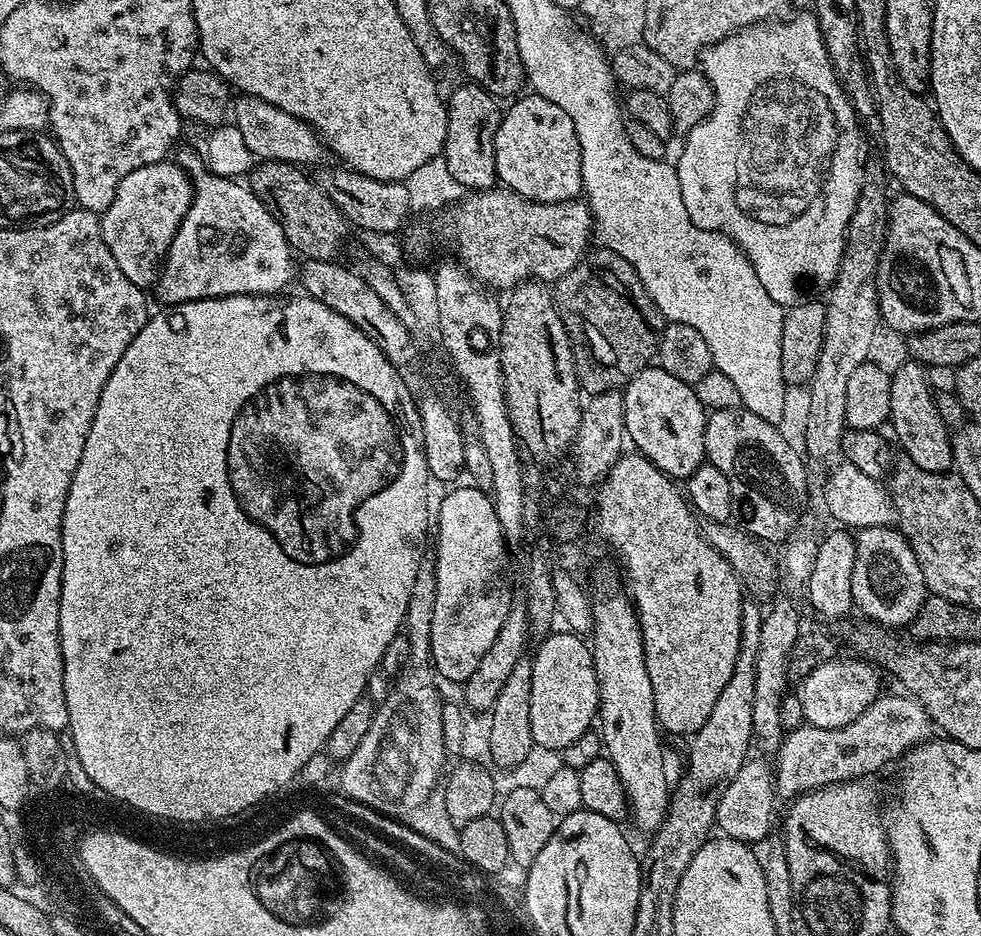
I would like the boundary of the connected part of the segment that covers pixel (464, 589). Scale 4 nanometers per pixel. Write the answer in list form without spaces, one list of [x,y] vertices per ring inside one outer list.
[[[456,488],[444,501],[440,504],[440,513],[434,516],[434,532],[436,528],[436,549],[434,555],[436,557],[436,585],[438,586],[438,594],[434,598],[434,622],[430,626],[430,646],[432,647],[432,667],[435,668],[437,677],[441,681],[453,680],[457,686],[463,685],[468,681],[470,676],[474,674],[474,670],[478,669],[478,664],[485,657],[486,650],[494,645],[494,638],[498,635],[498,630],[502,627],[502,622],[506,619],[507,611],[510,610],[511,594],[513,585],[508,582],[508,576],[504,573],[504,547],[506,541],[502,530],[498,526],[498,514],[496,506],[492,503],[491,495],[487,491],[484,492],[480,488]]]

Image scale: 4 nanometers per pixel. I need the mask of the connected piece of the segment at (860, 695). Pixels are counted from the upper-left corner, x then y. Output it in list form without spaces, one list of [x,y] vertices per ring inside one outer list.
[[[862,658],[840,659],[824,660],[800,682],[798,694],[802,698],[805,723],[815,728],[840,729],[848,725],[856,720],[880,694],[875,667],[869,661]]]

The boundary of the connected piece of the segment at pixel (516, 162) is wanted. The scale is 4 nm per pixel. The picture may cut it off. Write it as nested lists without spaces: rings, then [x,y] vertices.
[[[535,94],[527,95],[513,99],[509,103],[513,104],[509,108],[507,105],[500,117],[498,134],[494,138],[494,158],[499,183],[509,192],[516,192],[522,198],[534,202],[567,204],[575,201],[582,192],[582,150],[578,146],[574,122],[570,122],[570,114],[566,114],[562,106],[554,106],[554,102]]]

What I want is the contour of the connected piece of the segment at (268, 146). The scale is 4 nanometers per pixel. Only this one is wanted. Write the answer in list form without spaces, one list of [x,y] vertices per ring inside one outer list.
[[[237,95],[230,104],[230,120],[242,134],[242,142],[246,142],[257,161],[277,160],[297,166],[309,166],[308,164],[318,163],[324,152],[326,156],[324,141],[308,125],[292,114],[278,110],[278,106],[270,106],[270,102],[262,98]]]

